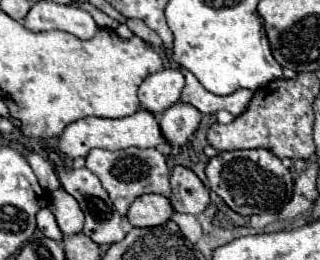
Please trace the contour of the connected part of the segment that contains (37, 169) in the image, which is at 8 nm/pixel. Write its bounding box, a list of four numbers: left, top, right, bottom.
[28,154,60,192]

